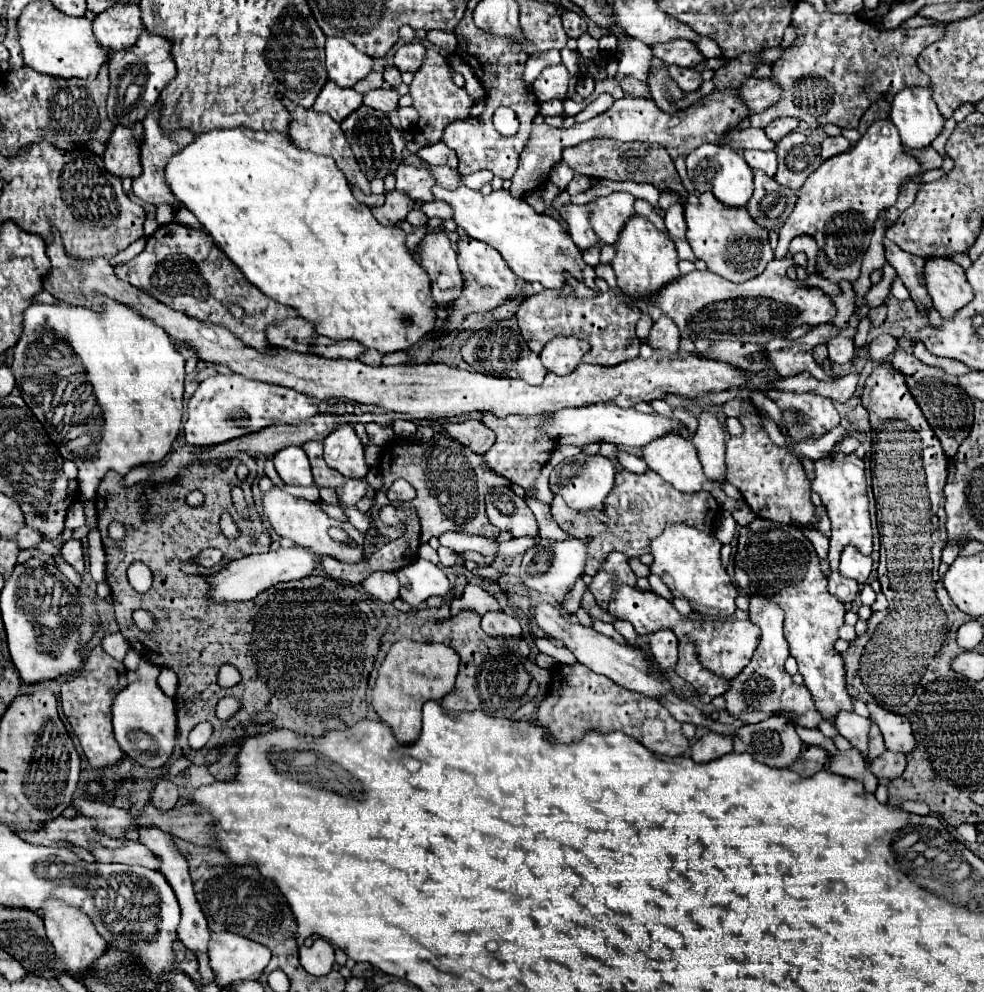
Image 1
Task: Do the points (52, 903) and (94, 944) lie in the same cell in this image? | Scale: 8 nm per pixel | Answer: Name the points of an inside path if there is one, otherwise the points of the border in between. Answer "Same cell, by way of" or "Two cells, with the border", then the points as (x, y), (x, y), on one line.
Same cell, by way of (70, 928)

